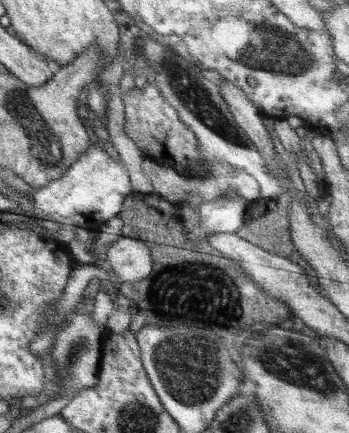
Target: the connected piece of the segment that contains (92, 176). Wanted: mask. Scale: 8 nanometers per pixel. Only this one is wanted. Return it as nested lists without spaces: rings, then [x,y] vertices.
[[[90,141],[88,149],[61,178],[34,191],[33,208],[22,213],[31,217],[25,222],[27,226],[36,226],[38,222],[35,219],[52,219],[55,214],[59,214],[63,218],[71,218],[73,225],[90,230],[100,229],[104,222],[111,220],[120,211],[123,199],[131,192],[129,171],[123,162],[116,162],[101,149],[101,145]]]

